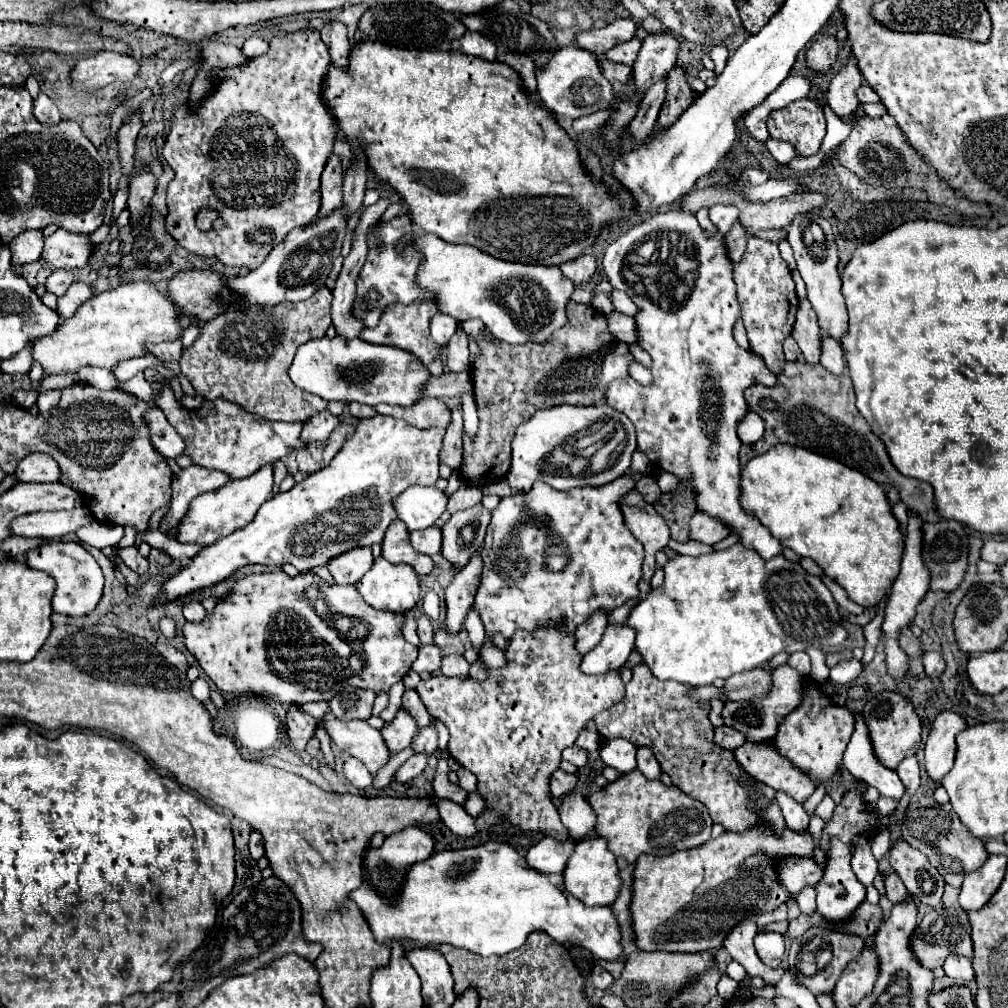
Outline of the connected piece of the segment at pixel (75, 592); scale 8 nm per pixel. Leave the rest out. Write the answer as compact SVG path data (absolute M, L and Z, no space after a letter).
M49 542L35 550L27 552L27 566L35 570L43 570L55 578L55 594L53 594L53 612L79 618L95 610L103 592L103 572L95 558L77 542Z

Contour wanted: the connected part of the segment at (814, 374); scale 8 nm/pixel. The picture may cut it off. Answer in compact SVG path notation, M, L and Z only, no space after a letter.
M805 360L785 362L783 370L779 372L779 382L773 388L749 386L745 390L745 400L749 408L765 422L763 442L767 448L777 444L791 444L839 460L841 464L877 480L879 484L891 482L899 490L901 500L909 508L917 510L925 522L941 520L935 508L933 488L927 482L903 476L893 466L885 444L873 434L869 424L865 424L865 418L857 412L853 382L847 374L835 376L821 364L809 364Z

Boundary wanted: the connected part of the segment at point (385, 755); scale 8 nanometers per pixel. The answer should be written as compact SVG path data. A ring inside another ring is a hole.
M327 714L323 718L323 726L341 750L349 752L351 756L359 758L365 766L369 766L371 776L377 776L377 772L389 762L391 754L381 732L371 728L367 722L341 722L333 714Z

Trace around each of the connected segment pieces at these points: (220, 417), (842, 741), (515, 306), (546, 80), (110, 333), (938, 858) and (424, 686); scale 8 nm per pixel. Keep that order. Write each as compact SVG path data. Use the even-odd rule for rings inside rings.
M169 386L163 388L165 392L159 396L157 404L163 408L169 424L185 438L187 450L185 454L199 466L221 470L229 474L233 480L251 476L261 466L285 458L289 452L297 448L305 448L307 444L301 442L301 428L305 424L281 424L261 420L237 404L229 404L227 400L211 400L203 402L199 414L187 414L175 400L173 390Z
M809 680L807 688L803 688L803 700L797 710L793 710L779 726L773 744L777 750L787 756L797 768L811 774L817 784L829 784L837 766L841 764L845 746L853 734L855 718L845 706L835 706L831 698Z
M415 234L413 242L425 256L417 272L417 282L435 292L439 310L451 314L455 320L479 318L495 338L507 344L543 344L553 332L569 324L567 304L575 284L565 280L557 266L545 268L497 260L475 246L449 244L433 234Z
M565 46L553 54L549 64L537 72L537 88L545 106L553 114L569 118L581 118L597 110L607 110L615 100L613 86L609 84L609 80L605 80L601 72L599 56L577 46Z
M129 282L87 300L73 318L61 322L53 336L37 340L33 344L33 360L39 362L47 374L77 370L81 366L113 368L121 360L149 354L147 344L177 340L181 334L181 310L171 304L165 292L147 282Z
M921 798L921 800L911 802L905 812L905 820L901 822L901 832L903 832L903 838L913 848L927 854L929 862L939 870L945 882L953 888L961 888L963 878L969 872L975 872L977 868L981 868L981 864L989 858L983 846L983 840L977 840L967 832L965 824L957 820L953 806L949 802L937 804L933 798Z
M537 628L537 632L515 632L505 650L507 664L503 668L487 670L485 680L471 676L433 676L417 684L417 692L433 714L443 722L451 734L449 754L459 766L477 776L477 792L487 800L487 810L477 820L477 830L489 828L499 818L523 830L543 830L547 836L567 840L567 830L559 820L557 808L549 796L549 776L559 768L563 748L575 744L579 732L599 712L621 702L625 684L617 670L601 676L585 676L581 672L583 656L575 648L575 634L565 628Z

